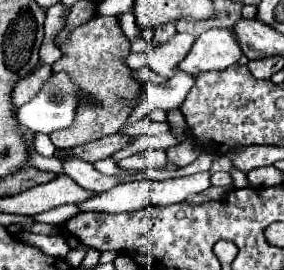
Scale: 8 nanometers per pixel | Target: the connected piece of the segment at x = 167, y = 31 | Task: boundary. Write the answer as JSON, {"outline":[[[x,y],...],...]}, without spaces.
{"outline":[[[167,22],[167,24],[159,26],[159,28],[155,30],[153,44],[163,44],[163,42],[165,42],[165,40],[169,40],[175,32],[177,32],[177,30],[175,30],[175,24],[173,24],[173,22]]]}

